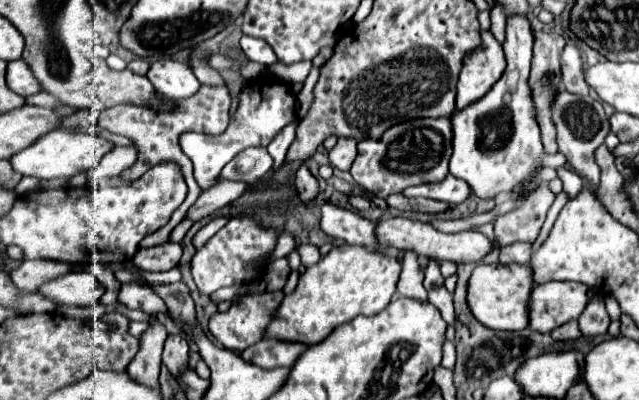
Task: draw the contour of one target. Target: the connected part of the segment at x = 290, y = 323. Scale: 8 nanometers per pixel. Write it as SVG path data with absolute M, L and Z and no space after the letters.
M340 244L334 246L326 256L310 266L296 286L296 290L284 298L264 338L278 338L288 342L318 344L334 328L354 320L358 314L376 316L382 312L396 292L402 264L396 256L386 252L374 252L364 246Z

